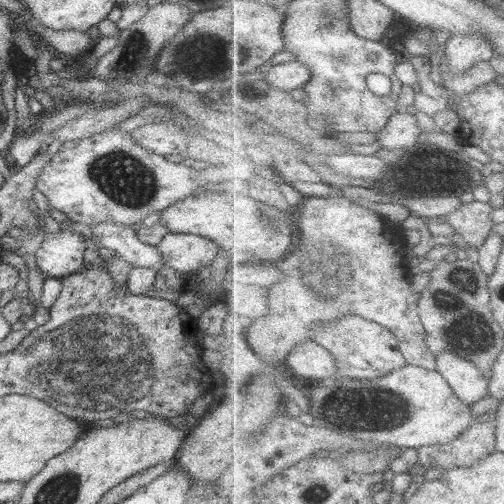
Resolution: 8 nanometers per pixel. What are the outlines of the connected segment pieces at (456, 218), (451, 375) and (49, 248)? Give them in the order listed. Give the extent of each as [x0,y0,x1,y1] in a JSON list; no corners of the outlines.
[[438,200,495,247],[438,352,491,405],[37,229,85,277]]

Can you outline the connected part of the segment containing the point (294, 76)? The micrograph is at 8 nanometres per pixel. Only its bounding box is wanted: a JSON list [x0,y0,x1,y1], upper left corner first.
[262,60,313,90]

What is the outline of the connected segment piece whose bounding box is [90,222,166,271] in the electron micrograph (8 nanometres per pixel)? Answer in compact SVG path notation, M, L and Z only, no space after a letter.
M96 222L90 224L90 227L102 247L114 250L117 257L129 262L133 268L142 267L158 271L166 266L157 247L144 244L132 226L114 222Z

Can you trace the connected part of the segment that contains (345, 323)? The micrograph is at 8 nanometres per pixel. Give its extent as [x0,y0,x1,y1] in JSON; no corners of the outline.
[316,316,408,380]

